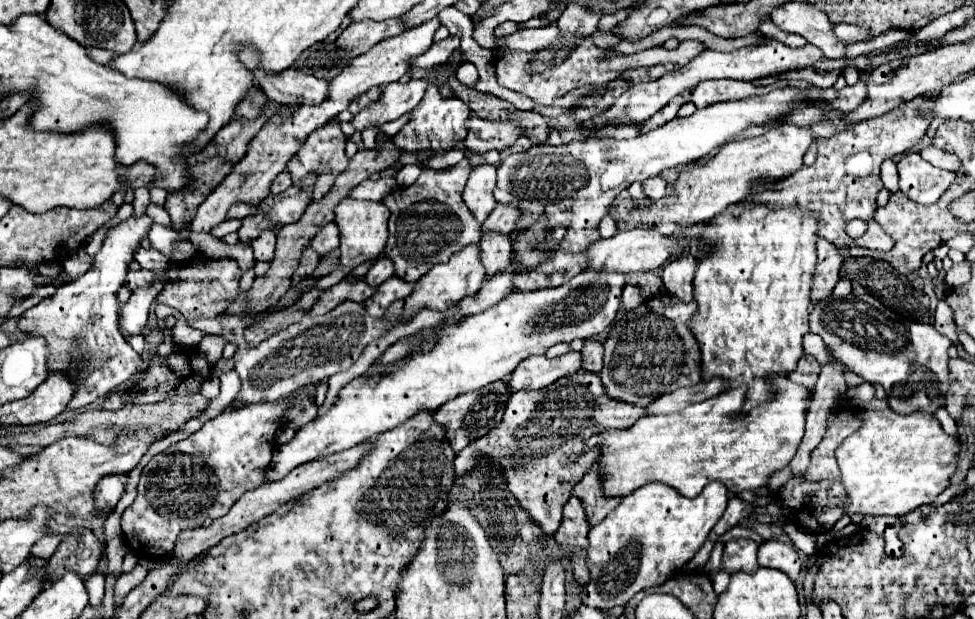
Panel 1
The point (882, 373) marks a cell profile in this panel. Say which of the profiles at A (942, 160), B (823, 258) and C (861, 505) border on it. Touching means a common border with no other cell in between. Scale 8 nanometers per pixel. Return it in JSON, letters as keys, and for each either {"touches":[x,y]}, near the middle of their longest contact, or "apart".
{"A":"apart","B":{"touches":[821,298]},"C":{"touches":[907,413]}}

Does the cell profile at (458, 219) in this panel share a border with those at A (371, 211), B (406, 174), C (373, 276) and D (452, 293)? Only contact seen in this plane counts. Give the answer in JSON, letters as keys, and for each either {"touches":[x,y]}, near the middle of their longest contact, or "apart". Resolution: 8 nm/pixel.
{"A":{"touches":[387,224]},"B":{"touches":[414,182]},"C":{"touches":[390,261]},"D":{"touches":[447,261]}}

